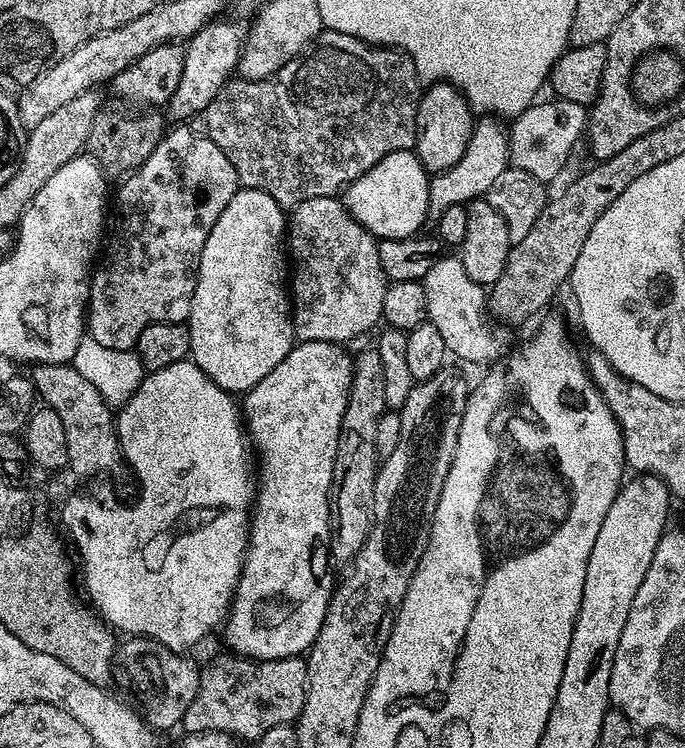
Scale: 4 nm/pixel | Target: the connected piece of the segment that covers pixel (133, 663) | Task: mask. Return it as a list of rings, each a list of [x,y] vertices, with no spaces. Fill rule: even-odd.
[[[134,636],[125,639],[118,648],[118,664],[124,667],[126,675],[132,679],[140,700],[144,703],[142,715],[151,728],[163,730],[181,723],[190,706],[194,702],[194,694],[198,694],[200,685],[201,665],[187,660],[187,655],[171,652],[151,636]]]

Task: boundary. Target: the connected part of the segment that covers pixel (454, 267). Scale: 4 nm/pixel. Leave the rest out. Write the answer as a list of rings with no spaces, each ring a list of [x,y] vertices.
[[[441,255],[434,266],[430,266],[422,283],[426,290],[427,323],[438,326],[442,342],[446,342],[453,357],[457,356],[468,364],[491,366],[508,355],[513,347],[513,329],[490,315],[485,285],[474,282],[474,278],[466,274],[466,266],[462,266],[459,255]]]

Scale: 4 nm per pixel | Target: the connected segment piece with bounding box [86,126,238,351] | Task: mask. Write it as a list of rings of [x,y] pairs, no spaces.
[[[172,127],[165,131],[158,146],[154,146],[150,158],[123,177],[119,181],[120,189],[114,192],[120,225],[116,228],[116,236],[107,237],[102,259],[95,265],[86,313],[87,335],[110,350],[135,349],[138,334],[151,324],[183,324],[187,321],[196,289],[202,246],[206,246],[206,238],[210,238],[210,230],[214,230],[214,222],[218,222],[218,214],[226,210],[226,202],[234,198],[238,187],[234,166],[218,145],[210,142],[210,138],[203,136],[195,127]]]

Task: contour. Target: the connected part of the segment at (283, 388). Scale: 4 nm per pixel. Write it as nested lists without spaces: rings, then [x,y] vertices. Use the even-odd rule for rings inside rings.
[[[305,340],[297,343],[290,350],[290,354],[286,354],[286,358],[282,358],[282,362],[278,362],[278,366],[274,366],[274,370],[270,370],[270,374],[266,374],[266,378],[262,378],[262,382],[258,382],[258,386],[254,386],[248,392],[243,393],[242,420],[246,425],[246,432],[250,437],[251,447],[255,451],[256,448],[260,451],[258,487],[254,492],[254,507],[250,513],[248,550],[244,553],[244,569],[232,599],[232,607],[228,610],[228,618],[222,625],[222,633],[224,632],[225,642],[232,647],[229,649],[233,653],[245,658],[281,660],[291,656],[300,656],[307,653],[308,649],[311,648],[312,643],[316,641],[324,625],[324,619],[328,613],[328,604],[332,601],[334,591],[334,579],[332,580],[332,572],[328,569],[328,564],[330,565],[330,545],[332,542],[330,493],[332,490],[332,479],[334,478],[334,462],[338,454],[338,434],[342,426],[342,418],[346,414],[346,402],[350,394],[350,386],[352,385],[352,362],[353,357],[350,355],[347,347],[331,344],[330,342],[310,342]]]

